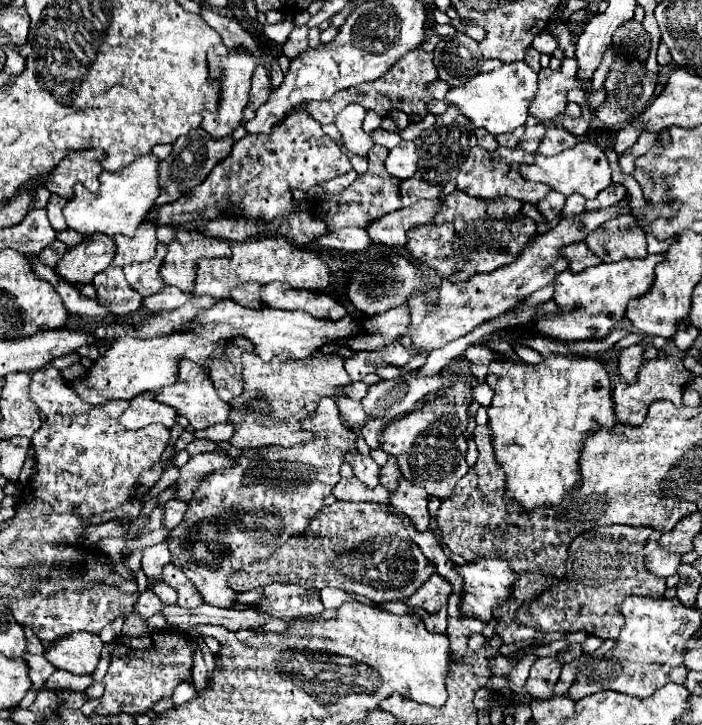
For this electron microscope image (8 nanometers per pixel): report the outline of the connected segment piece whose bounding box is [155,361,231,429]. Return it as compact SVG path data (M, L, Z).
M183 361L179 365L179 375L181 375L179 383L175 387L163 387L163 391L159 391L155 395L155 399L159 399L159 403L167 403L169 407L175 407L179 411L179 415L189 419L193 429L207 429L215 423L227 423L231 405L221 401L219 395L215 395L211 379L205 377L203 371L199 371L199 367L195 367L195 363L191 363L191 361Z

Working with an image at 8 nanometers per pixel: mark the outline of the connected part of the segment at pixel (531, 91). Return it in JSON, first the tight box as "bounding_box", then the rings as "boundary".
{"bounding_box":[447,61,537,135],"boundary":[[[523,61],[503,65],[501,69],[475,75],[461,87],[455,87],[447,95],[447,103],[457,105],[463,115],[467,115],[475,127],[487,129],[491,135],[501,135],[525,125],[529,115],[529,105],[537,95],[537,73]]]}

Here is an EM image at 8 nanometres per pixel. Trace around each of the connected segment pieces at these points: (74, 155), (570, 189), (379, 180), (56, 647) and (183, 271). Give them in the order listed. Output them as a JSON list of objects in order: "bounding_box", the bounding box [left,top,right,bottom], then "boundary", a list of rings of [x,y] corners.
[{"bounding_box":[45,149,107,199],"boundary":[[[83,149],[67,153],[67,157],[55,167],[55,173],[45,183],[45,187],[65,199],[73,197],[75,183],[81,183],[85,189],[95,193],[99,189],[97,175],[103,171],[101,159],[105,159],[105,155],[107,153],[101,149]]]},{"bounding_box":[521,141,613,199],"boundary":[[[581,141],[575,147],[559,153],[559,155],[553,155],[553,157],[543,157],[537,153],[535,163],[523,165],[521,171],[523,171],[523,177],[529,181],[545,183],[563,195],[581,193],[585,199],[595,199],[599,195],[599,191],[603,191],[605,187],[609,187],[613,183],[605,151],[599,145],[593,145],[589,141]]]},{"bounding_box":[315,145,401,229],"boundary":[[[373,145],[369,151],[369,169],[367,173],[359,175],[341,195],[329,197],[323,195],[315,205],[315,217],[325,221],[329,229],[343,229],[343,227],[369,227],[373,221],[381,219],[387,213],[393,213],[401,209],[401,191],[399,183],[401,179],[395,179],[385,169],[385,159],[389,155],[389,149],[381,145]]]},{"bounding_box":[45,631,103,675],"boundary":[[[79,631],[79,635],[67,635],[57,639],[45,653],[45,657],[63,671],[73,675],[91,675],[101,659],[103,641],[99,635]]]},{"bounding_box":[161,229,231,293],"boundary":[[[181,229],[179,235],[169,243],[167,257],[161,267],[161,275],[167,285],[173,285],[185,293],[191,293],[195,287],[197,261],[199,259],[229,259],[231,245],[225,239],[191,235]]]}]

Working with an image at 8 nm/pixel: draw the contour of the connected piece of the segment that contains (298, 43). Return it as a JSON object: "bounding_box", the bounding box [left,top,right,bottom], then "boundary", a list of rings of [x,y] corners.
{"bounding_box":[283,27,309,59],"boundary":[[[299,27],[299,29],[293,29],[289,39],[285,41],[283,45],[283,51],[285,51],[285,57],[289,59],[295,59],[297,55],[301,55],[303,51],[309,49],[309,43],[307,43],[307,27]]]}

